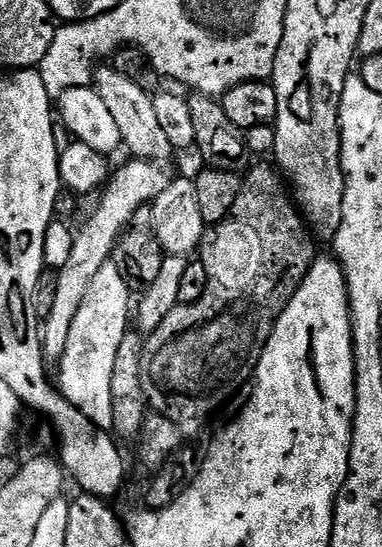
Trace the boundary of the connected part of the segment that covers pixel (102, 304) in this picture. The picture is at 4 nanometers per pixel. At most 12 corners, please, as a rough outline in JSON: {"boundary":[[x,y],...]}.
{"boundary":[[114,262],[89,282],[57,361],[59,391],[115,427],[113,361],[133,293]]}

